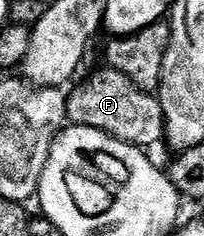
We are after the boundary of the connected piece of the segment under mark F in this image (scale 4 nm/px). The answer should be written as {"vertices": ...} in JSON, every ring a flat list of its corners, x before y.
{"vertices":[[105,68,102,74,85,82,67,98,67,118,74,126,90,126,109,134,119,141,129,142,140,148,150,148,166,137,165,113,160,97,148,90,139,90,123,72]]}

